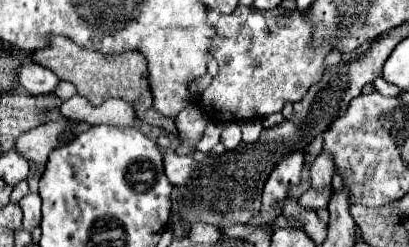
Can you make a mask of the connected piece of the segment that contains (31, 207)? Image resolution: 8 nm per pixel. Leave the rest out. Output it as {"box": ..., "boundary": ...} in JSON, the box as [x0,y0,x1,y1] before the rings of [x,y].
{"box":[18,195,42,231],"boundary":[[[26,195],[24,199],[20,199],[18,203],[22,207],[22,213],[24,213],[24,229],[26,231],[32,231],[34,227],[38,227],[41,222],[41,206],[42,200],[38,195]]]}

